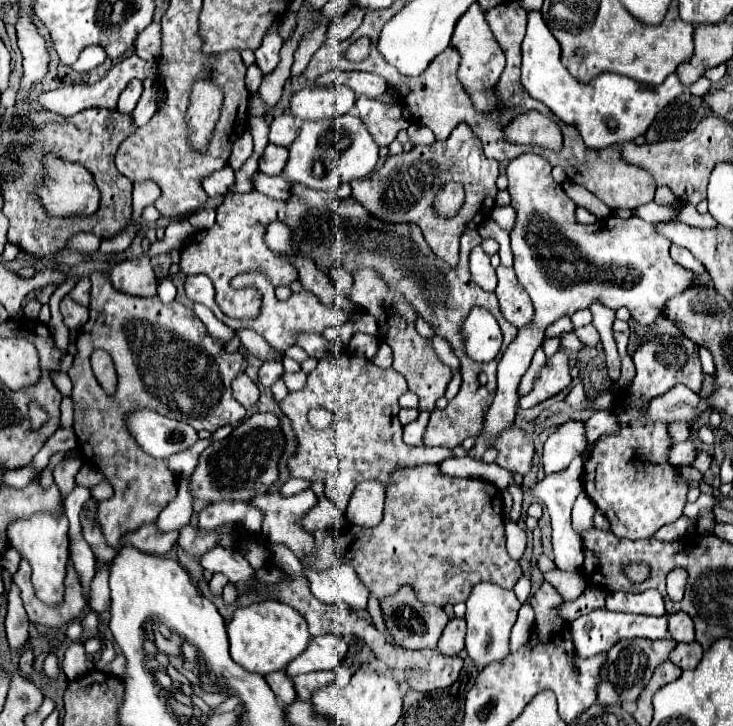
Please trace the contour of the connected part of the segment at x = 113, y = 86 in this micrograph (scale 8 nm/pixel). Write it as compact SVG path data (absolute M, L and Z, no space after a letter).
M133 54L133 56L127 56L123 62L115 64L109 70L109 74L95 84L75 84L75 86L67 86L67 88L57 88L51 92L43 92L38 100L43 108L47 108L51 112L59 112L63 116L73 116L85 108L117 110L119 94L125 90L129 80L133 80L133 78L155 78L155 76L157 76L157 62L147 62L147 60L139 58L137 54Z

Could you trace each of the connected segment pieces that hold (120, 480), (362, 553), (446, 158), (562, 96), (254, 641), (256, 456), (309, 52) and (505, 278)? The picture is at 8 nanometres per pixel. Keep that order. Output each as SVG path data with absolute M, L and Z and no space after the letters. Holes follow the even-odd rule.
M99 272L91 274L91 306L89 308L91 308L91 318L79 330L77 354L75 354L75 360L67 372L73 382L73 400L75 400L73 428L79 438L81 454L87 460L91 456L95 466L99 466L105 472L109 484L115 488L113 498L109 498L105 502L97 502L95 520L103 532L105 542L109 546L117 546L119 538L123 534L137 530L143 522L155 522L159 512L177 494L175 472L167 468L163 459L149 456L139 448L139 444L135 442L135 438L129 434L127 426L125 426L127 414L141 410L141 408L149 408L149 410L157 410L163 416L183 420L191 426L195 426L197 430L211 430L211 432L215 432L217 428L221 428L225 424L235 426L245 418L245 408L233 398L231 380L245 370L247 362L237 352L227 354L223 344L213 340L207 334L205 324L195 316L195 312L191 308L185 308L179 302L163 304L157 296L137 298L137 296L127 296L127 294L115 292L115 288L111 288L111 282L107 280L107 276L99 274ZM97 348L103 348L105 352L109 352L109 356L115 362L119 384L117 384L117 394L113 394L113 396L103 392L95 374L91 372L91 354Z
M413 466L413 468L395 468L391 472L391 482L387 486L385 512L383 520L373 528L357 528L357 536L353 538L347 550L339 550L335 546L333 530L327 530L317 542L315 552L303 560L303 566L313 572L321 572L325 568L337 564L349 564L369 588L371 596L383 602L387 596L393 596L403 586L411 586L415 596L423 604L433 604L437 608L445 608L447 604L465 602L479 582L493 582L501 588L513 588L521 578L521 566L515 562L505 548L505 530L503 530L503 498L501 490L487 480L479 478L451 478L439 472L437 466Z
M461 122L447 140L435 140L429 146L413 146L409 152L389 156L385 166L375 174L353 180L353 198L359 200L371 214L381 216L387 222L413 222L425 232L425 240L433 254L447 260L455 266L459 260L459 236L465 230L479 228L489 220L495 208L497 196L497 176L499 162L483 154L481 142L475 138L475 132ZM445 182L461 182L465 188L465 202L459 212L451 218L439 216L435 210L435 194L443 188Z
M529 10L527 14L527 34L523 40L523 66L521 66L521 84L525 90L539 102L543 102L559 120L569 126L575 126L585 144L593 150L603 150L613 144L631 142L637 136L645 134L651 126L653 118L683 92L683 84L679 84L677 74L667 76L667 80L659 86L639 84L631 78L619 74L599 74L589 84L581 84L575 80L567 68L559 60L561 48L555 36L545 26L541 14L537 10Z
M263 600L247 608L235 610L233 620L227 626L227 634L231 642L233 660L247 672L255 672L261 676L275 670L283 670L307 648L311 640L305 618L295 608L277 600Z
M255 412L251 418L245 418L235 430L225 438L209 446L201 458L199 466L191 474L191 494L195 500L221 502L221 500L251 500L257 494L265 494L279 480L279 460L285 450L285 434L281 430L281 420L275 412Z
M319 22L319 26L309 34L305 36L305 40L299 44L297 52L295 52L295 62L291 66L291 76L299 76L307 64L309 64L309 58L313 56L313 52L325 42L325 34L327 34L327 24L329 22Z
M499 266L497 278L499 278L499 284L497 284L495 294L499 298L503 316L517 328L531 324L535 310L533 310L533 304L525 292L525 288L515 280L513 268Z

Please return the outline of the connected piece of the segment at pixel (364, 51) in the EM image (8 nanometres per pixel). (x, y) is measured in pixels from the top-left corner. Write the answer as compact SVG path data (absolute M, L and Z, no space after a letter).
M361 36L359 40L355 40L347 52L345 52L345 58L351 60L351 62L361 62L369 56L369 50L371 50L371 38L369 36Z

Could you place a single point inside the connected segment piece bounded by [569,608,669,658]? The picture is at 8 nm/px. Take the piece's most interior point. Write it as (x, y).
(595, 633)

